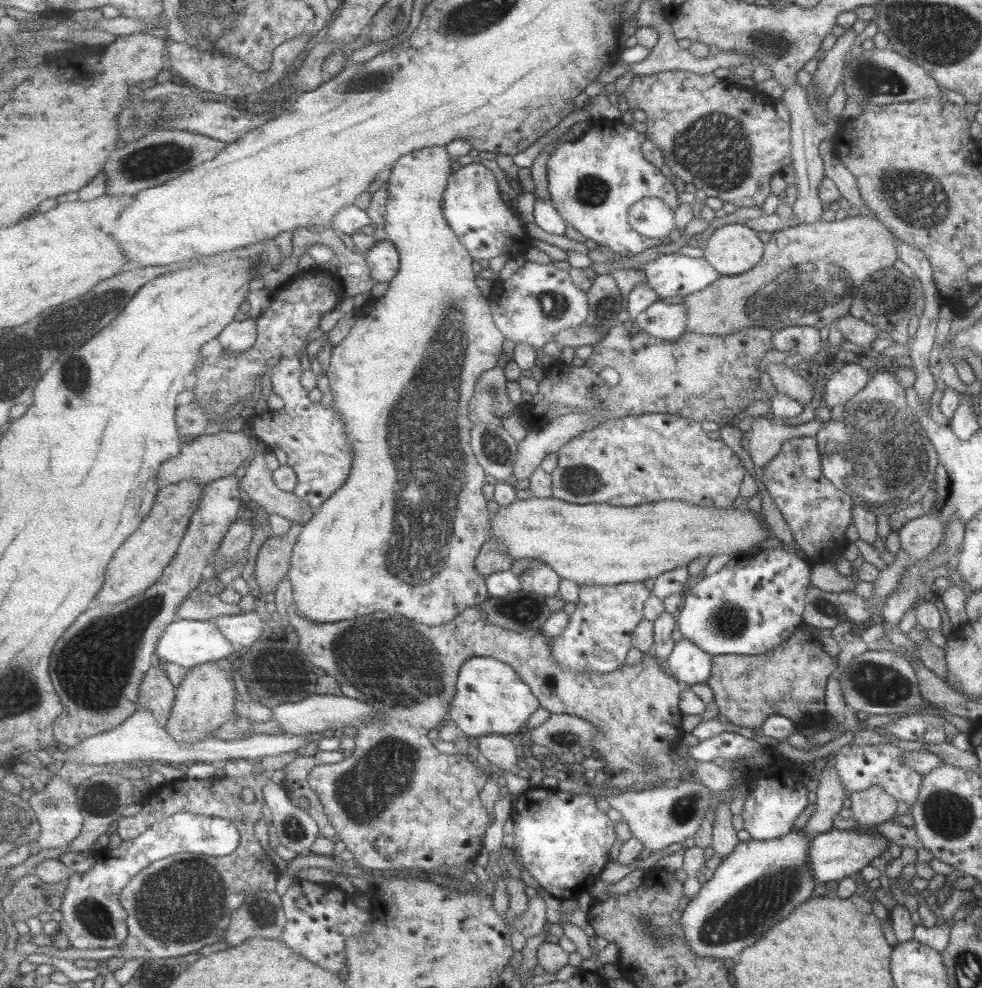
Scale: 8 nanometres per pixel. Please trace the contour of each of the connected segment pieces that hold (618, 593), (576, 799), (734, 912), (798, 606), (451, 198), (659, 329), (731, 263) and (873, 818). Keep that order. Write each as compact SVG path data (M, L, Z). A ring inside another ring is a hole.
M643 582L622 584L582 585L580 602L571 616L566 632L556 638L548 637L556 659L570 669L597 673L609 673L619 669L633 642L632 632L644 619L642 606L650 592Z
M538 786L518 796L512 816L516 826L515 846L529 873L544 889L560 900L577 900L584 892L590 892L616 840L615 822L598 810L594 796Z
M800 828L790 830L786 836L771 840L749 839L739 842L731 854L722 860L714 876L701 886L699 893L691 899L682 916L682 928L690 948L700 956L737 959L739 954L754 944L766 930L786 918L794 908L813 896L816 880L807 868L807 853L812 839L803 836Z
M759 547L734 553L730 562L710 576L702 576L684 598L683 607L676 615L677 629L684 639L712 656L765 654L782 645L803 622L806 593L811 582L808 562L794 551Z
M472 163L463 166L452 175L446 193L445 210L450 226L478 261L489 261L498 256L506 256L510 259L524 257L530 248L535 247L532 243L533 236L522 223L520 210L504 200L498 176L494 174L494 170L490 170L484 164Z
M659 299L640 311L634 322L664 342L678 340L687 330L688 312L683 303L667 304Z
M741 222L726 224L717 228L708 241L705 241L704 258L719 272L720 275L739 275L750 270L762 259L765 251L763 242L756 230Z
M870 786L866 790L853 792L850 800L851 810L853 812L851 818L860 824L859 828L861 830L874 828L878 824L882 824L882 822L893 820L894 814L896 814L896 808L898 807L898 802L886 790L882 790L880 786Z

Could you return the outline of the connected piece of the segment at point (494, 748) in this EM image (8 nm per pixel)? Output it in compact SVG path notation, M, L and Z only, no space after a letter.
M509 735L481 736L479 750L490 763L497 765L501 770L510 771L513 776L518 775L527 779L530 777L530 773L518 764L525 752Z

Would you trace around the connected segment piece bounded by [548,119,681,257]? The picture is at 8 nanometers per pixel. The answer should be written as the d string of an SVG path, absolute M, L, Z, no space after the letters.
M592 119L588 130L578 140L559 144L548 162L549 190L559 211L584 237L598 242L599 245L608 246L616 256L636 256L646 248L658 246L662 242L671 242L679 235L677 230L674 230L669 238L648 238L638 234L630 226L630 207L644 197L658 197L673 211L680 205L678 191L681 188L677 187L674 181L668 180L652 162L646 160L642 152L642 143L646 139L645 133L637 132L632 125L619 119Z

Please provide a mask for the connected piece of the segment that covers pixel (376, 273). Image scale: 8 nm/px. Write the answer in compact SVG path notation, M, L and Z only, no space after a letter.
M391 240L377 241L368 254L372 277L376 282L391 283L402 268L402 250Z

